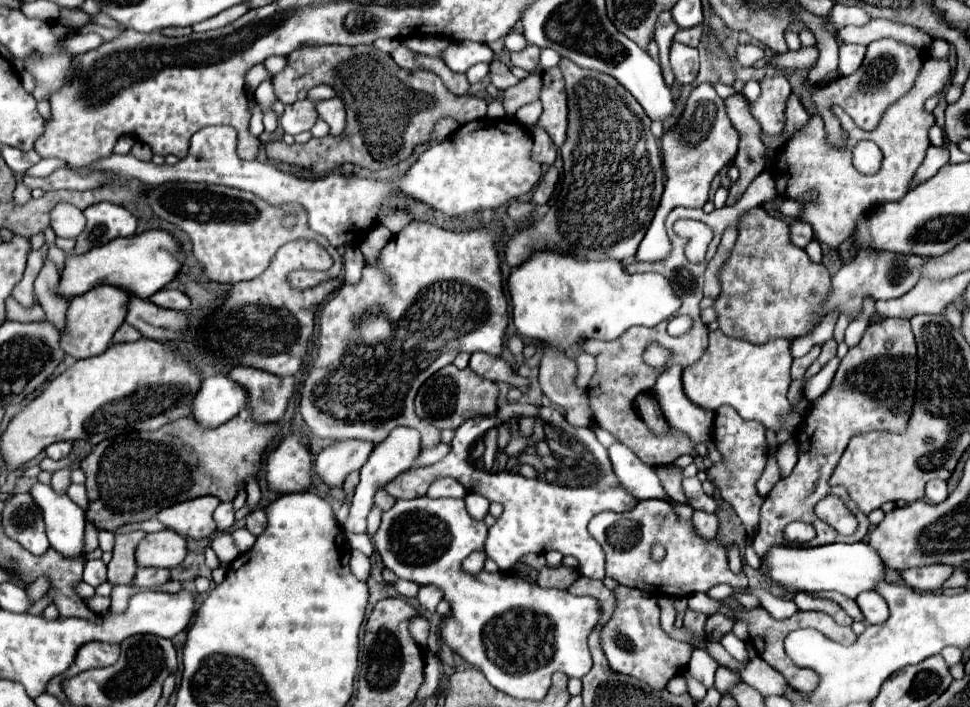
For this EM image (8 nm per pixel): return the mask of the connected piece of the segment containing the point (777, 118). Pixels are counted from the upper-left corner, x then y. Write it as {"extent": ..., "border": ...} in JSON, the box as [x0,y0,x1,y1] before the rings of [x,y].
{"extent":[749,74,791,134],"border":[[[777,74],[773,78],[761,80],[761,96],[755,102],[749,102],[749,108],[765,134],[781,134],[785,120],[785,102],[789,94],[791,86],[785,76]]]}

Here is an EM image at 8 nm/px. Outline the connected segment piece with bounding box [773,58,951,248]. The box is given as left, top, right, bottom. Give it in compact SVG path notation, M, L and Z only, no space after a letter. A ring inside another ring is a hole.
M929 58L915 80L915 86L883 112L883 118L875 130L863 132L855 128L853 120L843 110L835 110L835 116L839 118L841 128L847 134L843 148L835 148L827 142L823 118L813 116L811 122L801 130L801 134L797 134L785 148L777 152L773 170L779 176L775 178L779 196L793 198L805 204L805 214L801 216L801 220L813 226L815 238L821 244L827 244L829 248L837 248L843 240L847 240L847 236L853 234L857 222L863 216L867 216L873 206L901 200L907 194L907 186L930 146L929 128L935 124L933 114L925 112L923 104L927 98L939 94L949 82L949 78L951 78L951 66L947 58L943 60ZM863 138L871 138L883 152L883 162L879 172L869 176L857 172L855 166L851 164L851 150ZM809 190L817 190L815 202L805 200L805 194Z

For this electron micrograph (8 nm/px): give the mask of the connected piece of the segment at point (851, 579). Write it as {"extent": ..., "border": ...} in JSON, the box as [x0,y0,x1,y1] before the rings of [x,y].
{"extent":[761,542,885,598],"border":[[[865,542],[855,544],[825,544],[817,548],[773,546],[761,566],[761,572],[777,584],[803,592],[835,590],[849,598],[857,598],[861,592],[875,590],[885,580],[885,564],[879,554]]]}

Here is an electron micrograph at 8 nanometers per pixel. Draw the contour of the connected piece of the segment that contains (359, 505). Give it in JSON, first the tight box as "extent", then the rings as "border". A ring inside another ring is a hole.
{"extent":[343,428,421,532],"border":[[[395,428],[381,444],[377,444],[367,460],[367,464],[361,468],[361,482],[357,484],[351,501],[351,510],[349,510],[349,518],[343,524],[343,528],[347,528],[349,532],[365,532],[367,528],[367,516],[373,504],[373,496],[375,492],[385,486],[387,482],[391,482],[395,476],[399,476],[401,472],[409,470],[415,466],[415,458],[421,452],[421,442],[419,442],[419,432],[413,428]]]}

